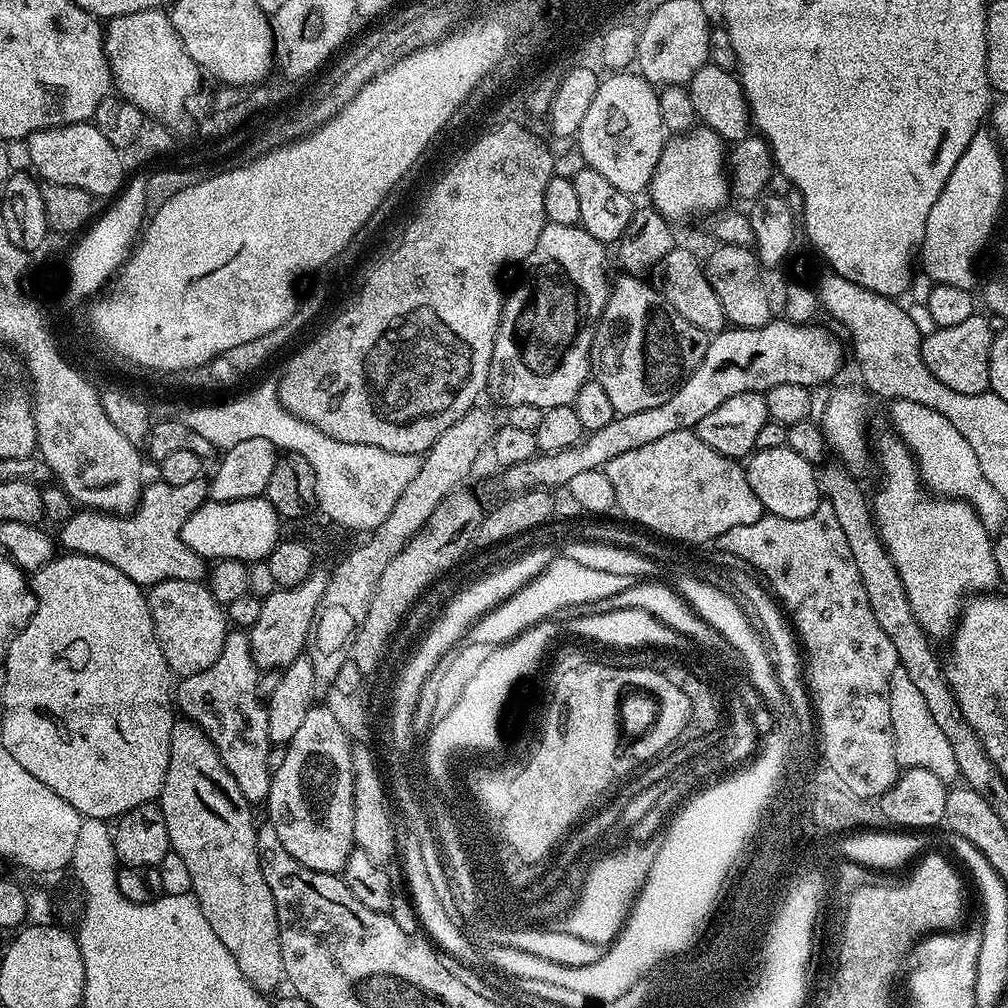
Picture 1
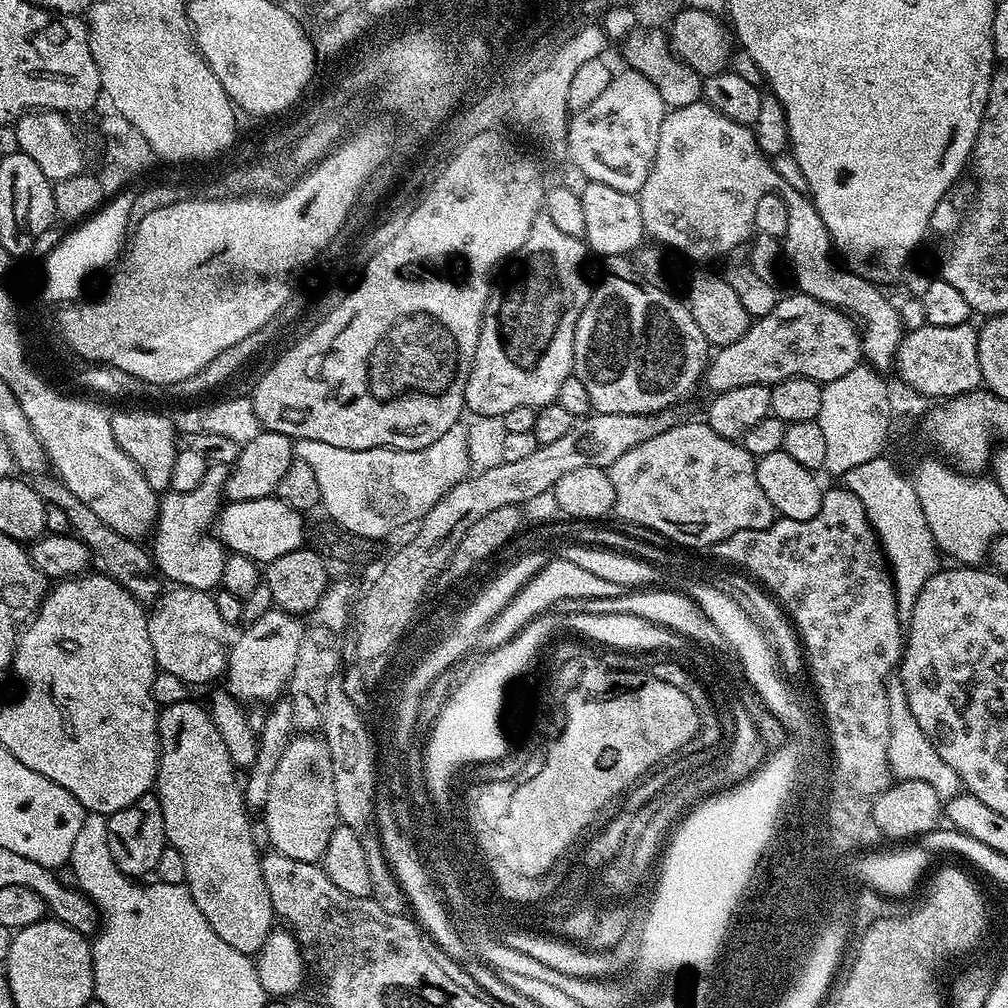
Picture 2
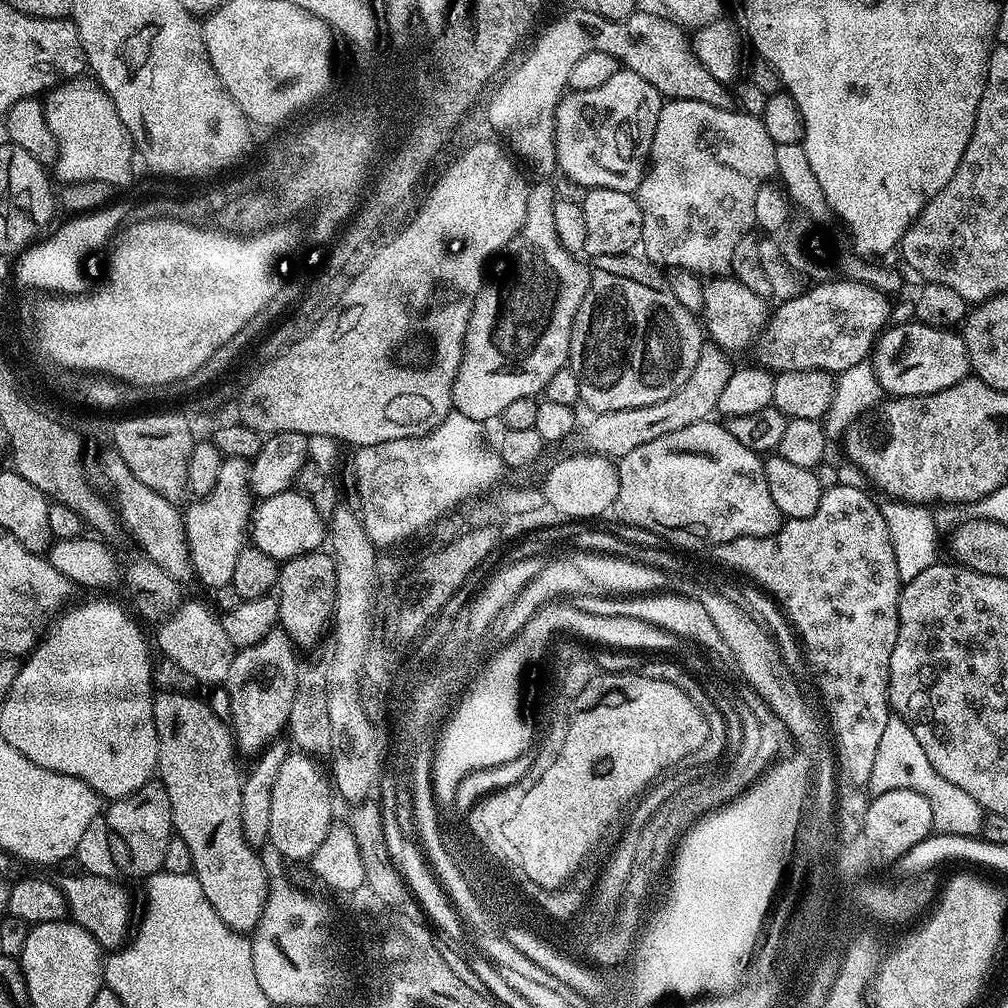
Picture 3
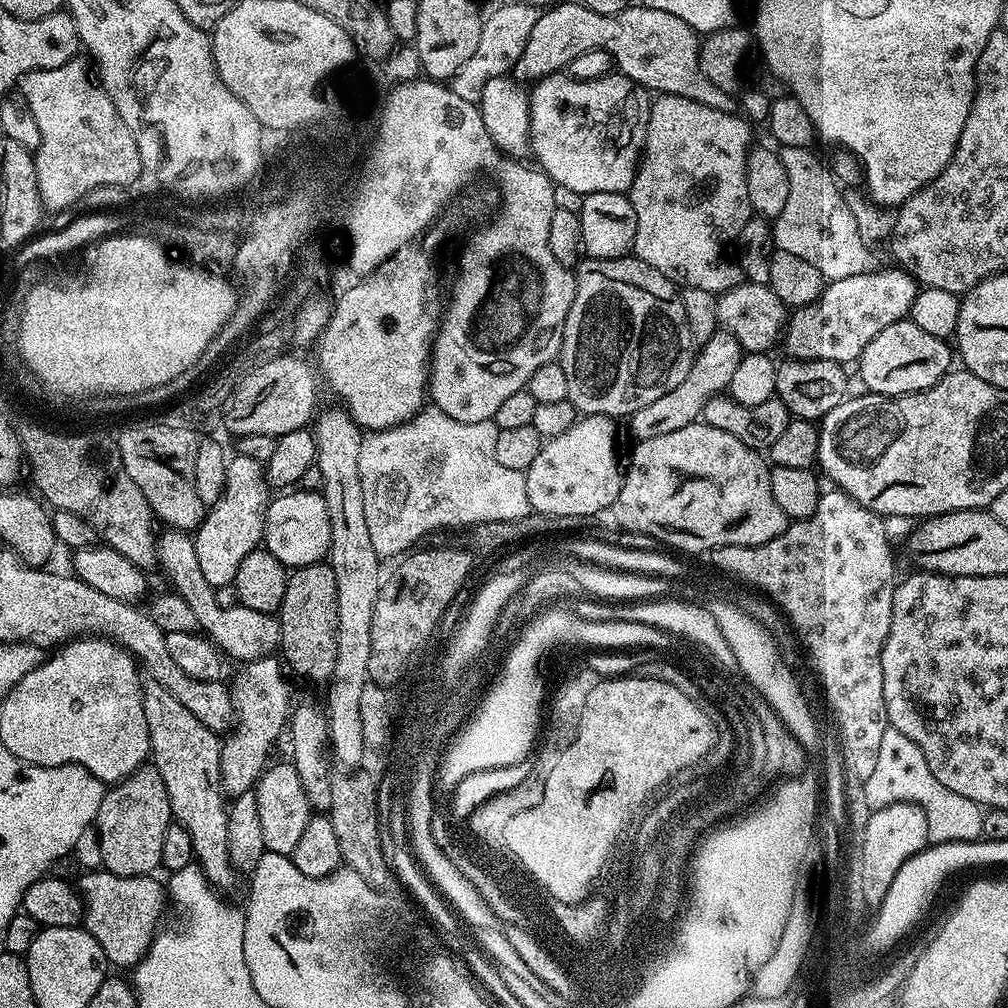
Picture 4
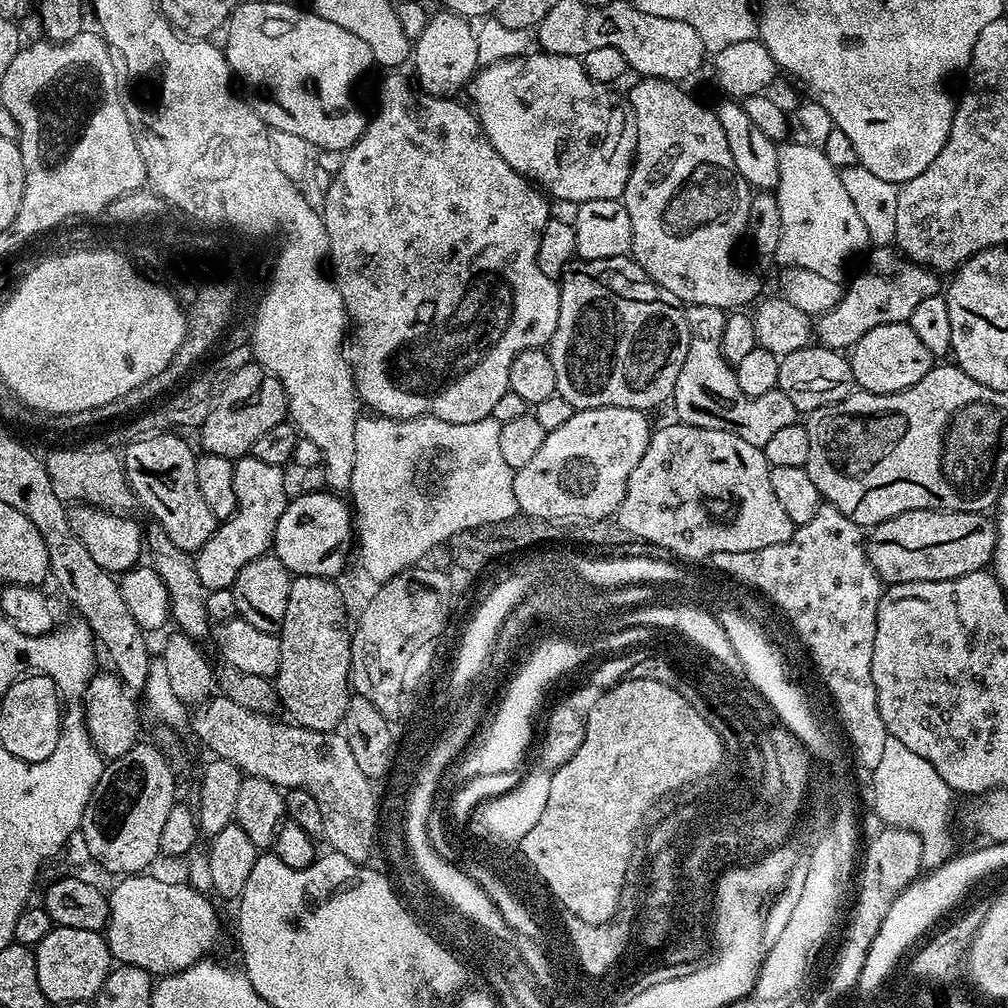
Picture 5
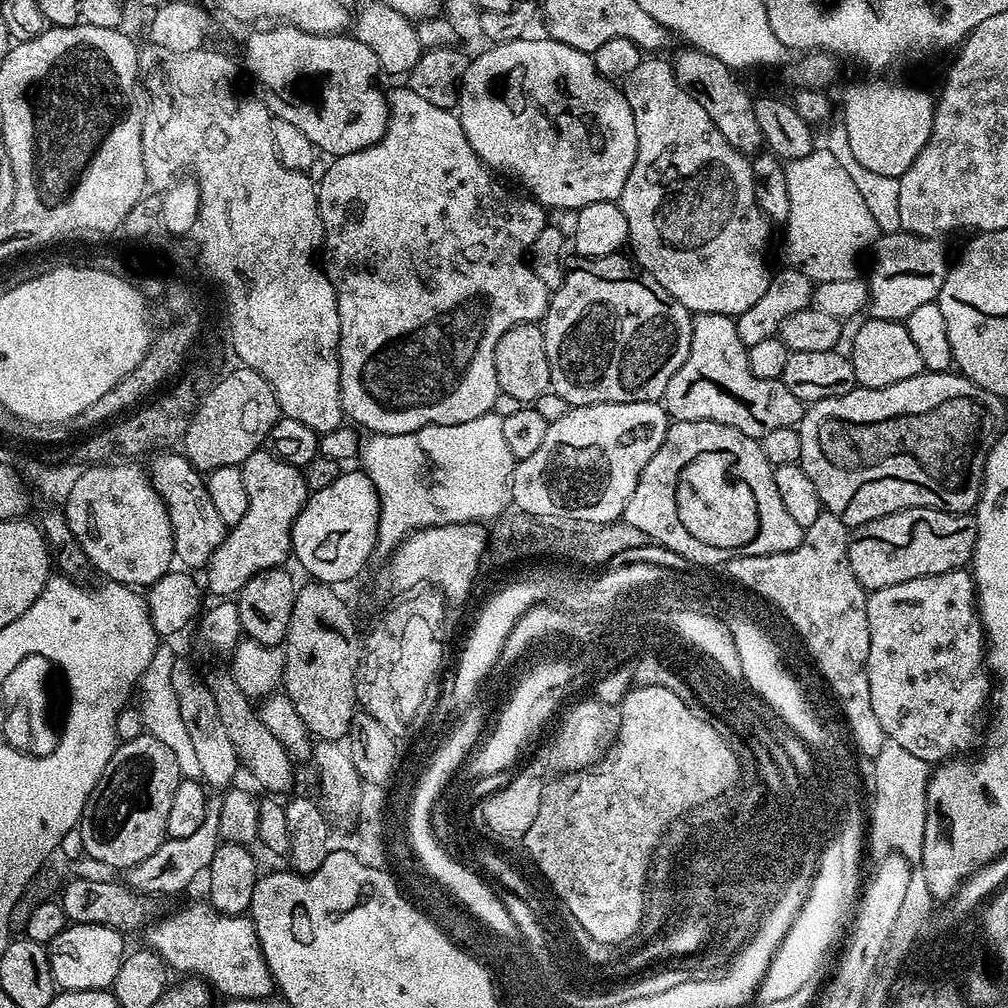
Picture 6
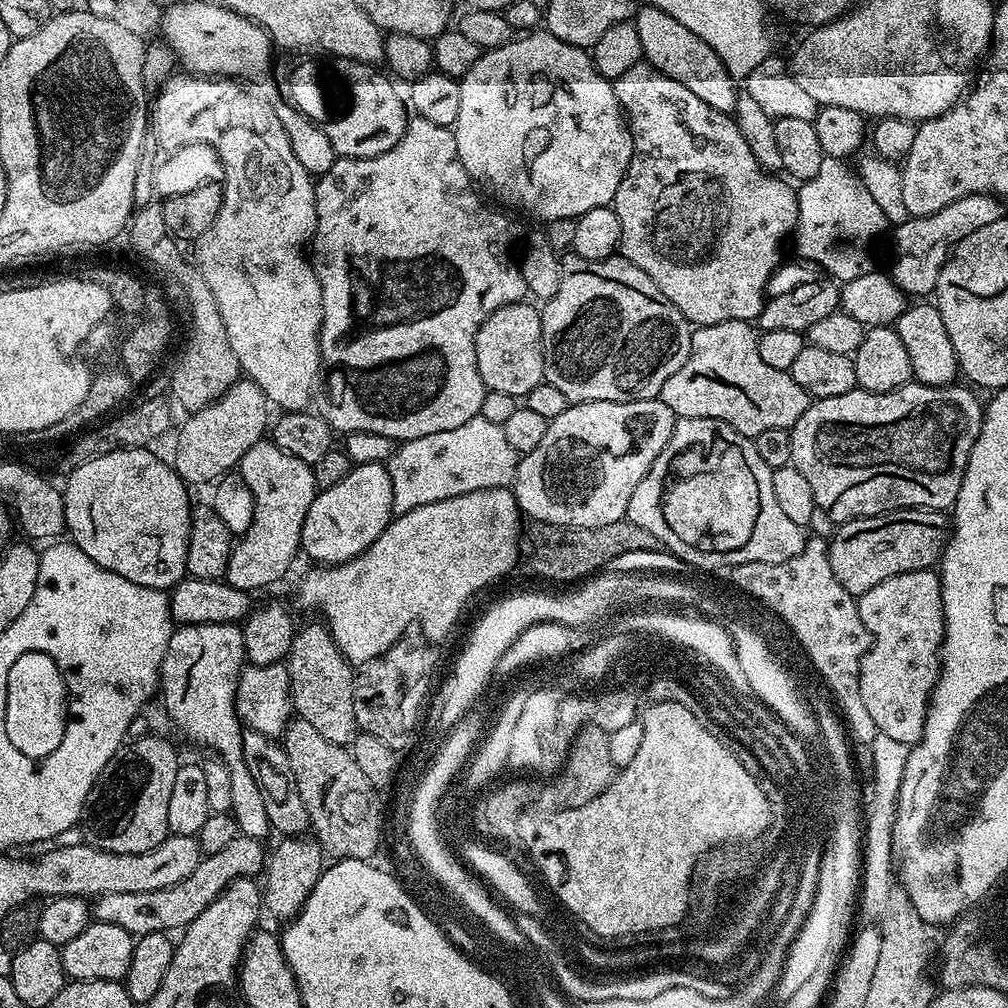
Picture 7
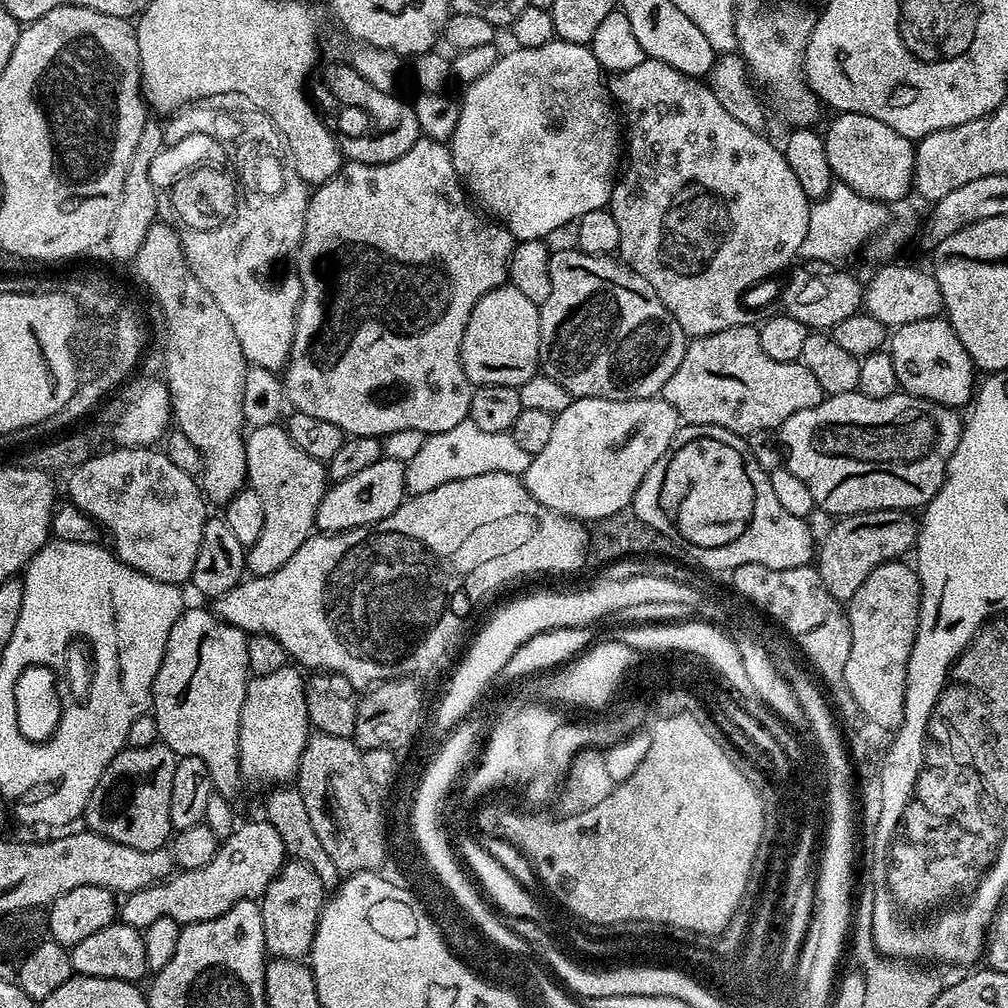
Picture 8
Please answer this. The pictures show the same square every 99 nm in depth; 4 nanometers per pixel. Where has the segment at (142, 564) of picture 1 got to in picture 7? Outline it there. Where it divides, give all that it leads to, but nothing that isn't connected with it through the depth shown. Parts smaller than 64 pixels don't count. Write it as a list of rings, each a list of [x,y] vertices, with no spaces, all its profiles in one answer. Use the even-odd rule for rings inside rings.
[[[271,439],[259,440],[238,462],[238,475],[250,486],[254,494],[254,522],[244,536],[233,543],[228,559],[228,569],[223,579],[238,590],[255,594],[259,588],[276,584],[288,572],[296,552],[301,551],[302,522],[306,522],[306,510],[317,494],[312,465],[286,454]]]

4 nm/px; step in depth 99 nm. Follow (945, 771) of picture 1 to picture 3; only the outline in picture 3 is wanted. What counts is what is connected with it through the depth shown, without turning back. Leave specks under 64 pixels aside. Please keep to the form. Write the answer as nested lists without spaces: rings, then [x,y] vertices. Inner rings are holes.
[[[895,714],[889,715],[886,730],[878,741],[878,750],[874,753],[874,770],[870,770],[866,788],[872,796],[881,796],[890,790],[903,788],[922,794],[926,802],[930,802],[933,829],[945,836],[976,838],[984,831],[984,807],[974,802],[974,798],[970,798],[966,790],[958,790],[958,786],[946,782],[946,778],[942,778],[942,774],[938,774],[938,770],[930,766],[930,758],[926,758],[926,750],[922,750],[918,738],[914,738],[914,730],[910,730],[910,726],[906,726],[906,722]]]

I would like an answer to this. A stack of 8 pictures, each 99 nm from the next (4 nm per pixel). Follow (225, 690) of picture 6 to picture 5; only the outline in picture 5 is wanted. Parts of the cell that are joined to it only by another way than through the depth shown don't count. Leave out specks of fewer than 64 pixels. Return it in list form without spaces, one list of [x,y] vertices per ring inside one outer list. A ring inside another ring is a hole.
[[[153,523],[146,532],[146,552],[152,555],[150,560],[151,567],[155,568],[156,573],[162,578],[164,585],[168,590],[168,604],[170,607],[170,616],[174,621],[175,627],[186,634],[192,640],[204,642],[204,639],[211,637],[214,632],[214,624],[206,610],[206,598],[208,589],[202,586],[202,578],[198,578],[198,566],[196,557],[191,552],[183,552],[162,530],[162,526]]]

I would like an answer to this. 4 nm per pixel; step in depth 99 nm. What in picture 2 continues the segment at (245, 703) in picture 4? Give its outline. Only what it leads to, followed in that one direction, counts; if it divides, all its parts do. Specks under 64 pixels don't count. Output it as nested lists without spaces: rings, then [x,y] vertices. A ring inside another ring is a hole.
[[[269,610],[263,615],[253,619],[252,624],[240,637],[231,641],[228,649],[228,667],[226,669],[227,691],[231,692],[237,700],[249,702],[253,700],[256,704],[267,705],[275,702],[285,695],[288,684],[294,674],[294,662],[298,662],[298,642],[304,633],[304,624],[301,617],[291,616],[289,612]]]

